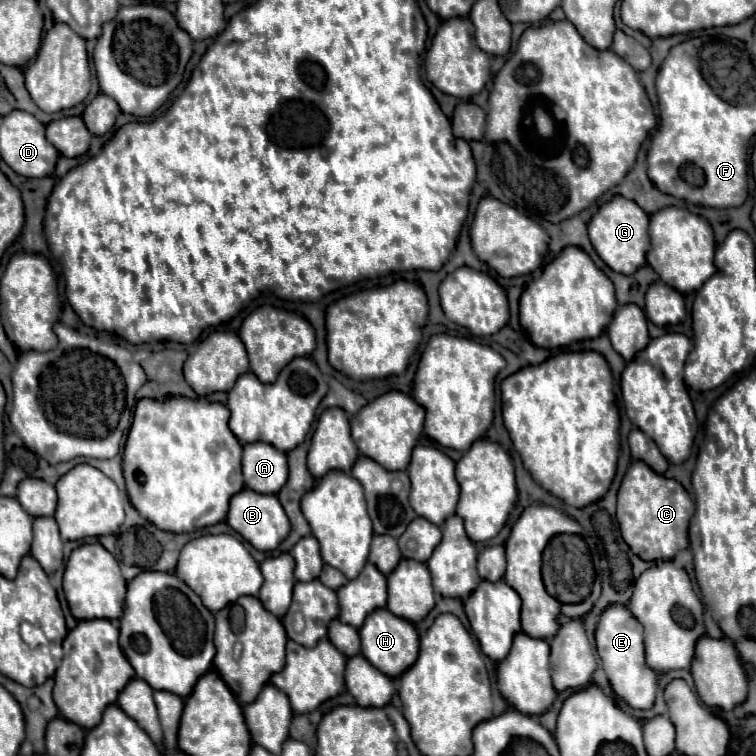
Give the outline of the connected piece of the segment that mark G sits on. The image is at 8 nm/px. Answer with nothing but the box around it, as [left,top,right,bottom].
[588,196,650,274]

